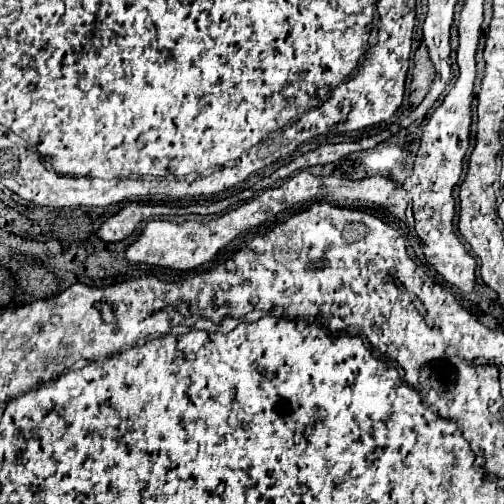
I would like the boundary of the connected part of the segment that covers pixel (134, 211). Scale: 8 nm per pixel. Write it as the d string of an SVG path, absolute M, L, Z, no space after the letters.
M128 204L98 228L98 238L104 242L124 240L140 226L142 220L150 218L154 218L154 212L150 212L148 204Z

